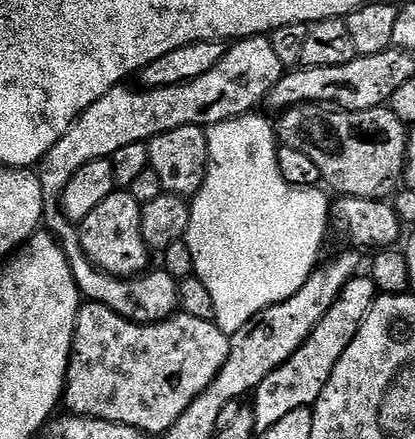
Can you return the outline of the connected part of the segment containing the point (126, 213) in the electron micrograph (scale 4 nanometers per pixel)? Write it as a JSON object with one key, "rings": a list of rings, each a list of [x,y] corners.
{"rings":[[[114,191],[87,215],[87,219],[80,221],[81,246],[95,268],[122,279],[132,279],[150,268],[151,250],[141,230],[142,208],[128,191]]]}

